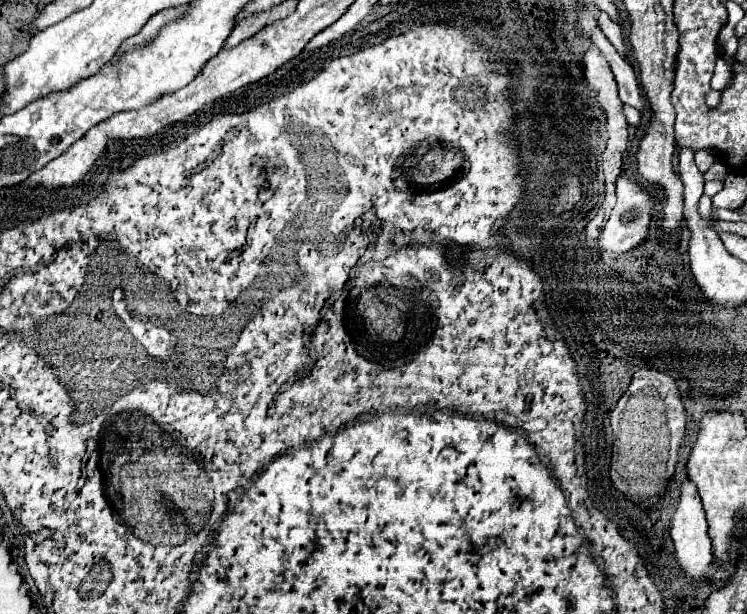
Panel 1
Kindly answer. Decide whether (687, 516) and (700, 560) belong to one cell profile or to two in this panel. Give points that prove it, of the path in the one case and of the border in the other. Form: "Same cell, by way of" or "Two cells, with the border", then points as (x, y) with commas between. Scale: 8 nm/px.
Same cell, by way of (700, 538)

